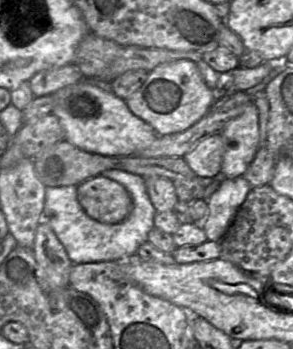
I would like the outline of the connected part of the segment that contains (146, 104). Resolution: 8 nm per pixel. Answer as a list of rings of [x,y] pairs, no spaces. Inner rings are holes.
[[[180,59],[150,71],[144,84],[125,101],[135,116],[148,123],[158,136],[162,136],[183,132],[191,127],[208,112],[215,98],[205,84],[197,64]]]

